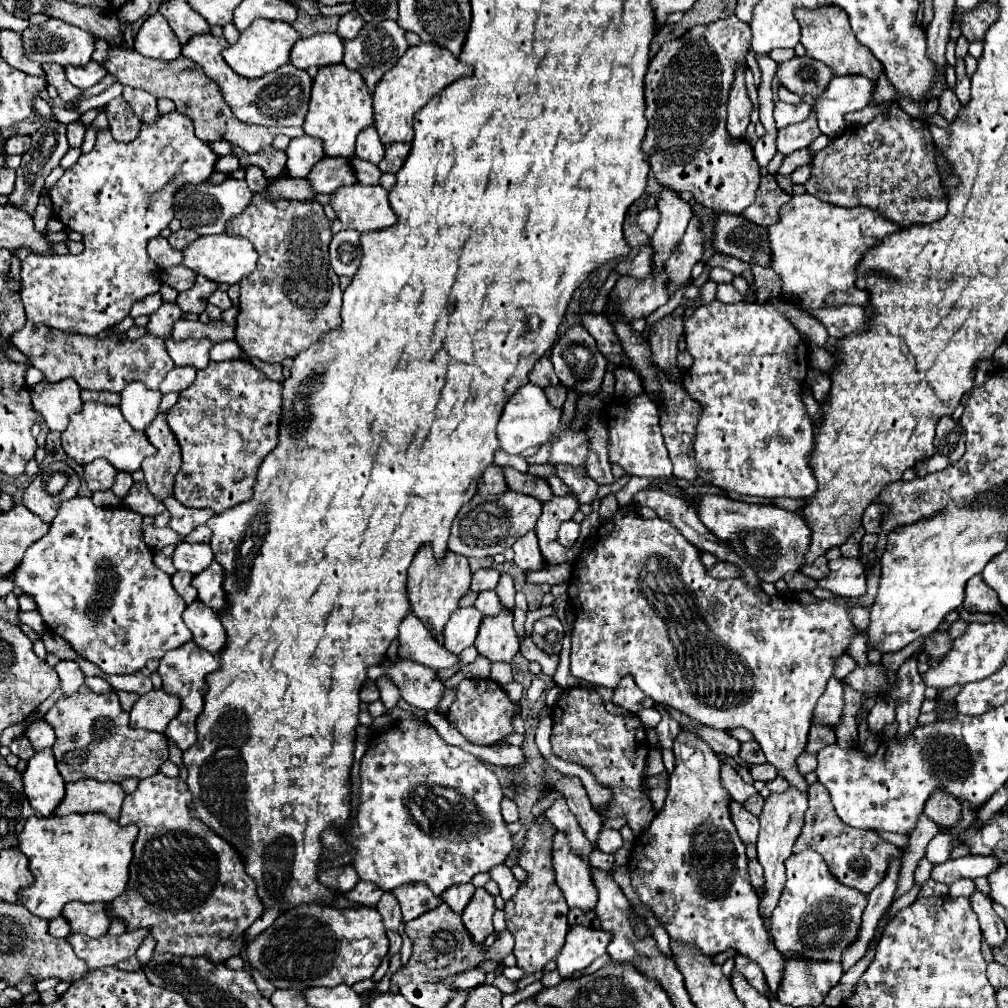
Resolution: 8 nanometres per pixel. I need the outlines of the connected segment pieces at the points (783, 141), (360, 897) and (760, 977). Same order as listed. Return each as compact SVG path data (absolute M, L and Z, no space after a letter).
M810 114L804 122L790 124L782 130L778 130L778 152L780 154L792 154L796 150L802 150L810 146L820 136L820 128L816 124L816 118Z
M358 882L358 884L356 884L350 892L346 892L344 896L346 896L350 902L358 904L358 906L376 906L382 894L384 894L384 892L382 892L378 886L374 886L372 882Z
M740 954L734 956L734 964L736 964L734 968L736 968L738 972L742 972L744 978L746 978L758 992L766 994L768 986L766 986L766 980L764 980L764 972L762 972L762 968L760 968L758 964L754 964L752 960L746 960L746 956L740 956Z

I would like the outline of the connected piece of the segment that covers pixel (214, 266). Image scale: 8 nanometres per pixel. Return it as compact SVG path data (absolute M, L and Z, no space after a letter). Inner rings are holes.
M228 232L216 234L216 236L200 236L198 240L194 240L194 244L186 246L182 254L184 254L184 260L182 260L184 266L218 284L238 284L242 278L254 272L256 260L258 260L258 254L254 252L254 246L250 244L250 240L242 236L232 236Z

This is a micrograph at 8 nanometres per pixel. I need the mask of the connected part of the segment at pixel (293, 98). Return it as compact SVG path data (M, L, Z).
M212 34L204 36L192 36L184 46L182 54L196 64L204 68L204 72L218 82L224 100L230 104L232 112L246 124L258 124L258 126L302 126L304 116L308 112L308 100L310 100L310 86L312 78L306 74L306 70L300 70L292 64L284 64L278 68L278 72L270 72L270 76L262 76L258 80L246 80L238 76L222 58L222 50L229 43L224 37L219 38Z

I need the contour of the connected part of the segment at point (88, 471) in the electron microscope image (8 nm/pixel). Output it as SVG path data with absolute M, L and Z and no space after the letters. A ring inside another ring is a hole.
M94 460L94 464L84 466L84 482L92 492L112 488L114 476L116 468L112 464L106 464L106 460Z

